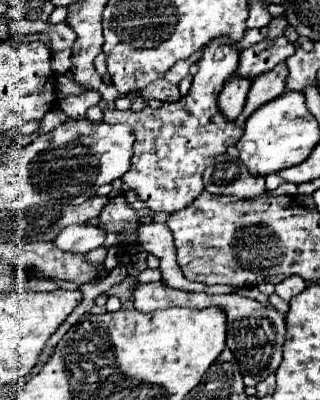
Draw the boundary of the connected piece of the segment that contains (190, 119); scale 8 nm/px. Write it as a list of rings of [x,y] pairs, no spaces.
[[[218,38],[206,46],[202,60],[198,62],[198,72],[192,82],[190,92],[174,104],[162,104],[162,108],[144,108],[142,112],[132,110],[104,110],[106,124],[126,122],[134,128],[134,156],[130,170],[122,176],[122,182],[134,190],[140,200],[152,212],[178,212],[190,202],[194,202],[204,190],[202,172],[218,156],[224,154],[228,146],[234,146],[244,130],[228,120],[218,110],[218,94],[224,82],[238,68],[238,50],[222,44],[226,38]]]

